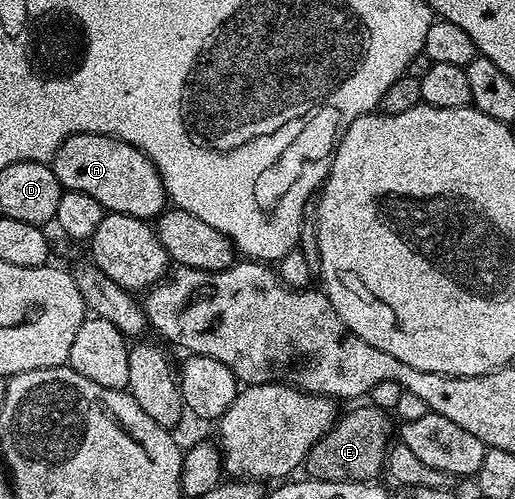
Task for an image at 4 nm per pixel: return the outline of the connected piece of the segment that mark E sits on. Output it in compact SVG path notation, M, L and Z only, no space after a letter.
M355 405L348 415L340 414L330 429L309 449L305 471L310 478L326 483L370 483L385 471L387 452L393 442L392 417L386 410L372 405Z

